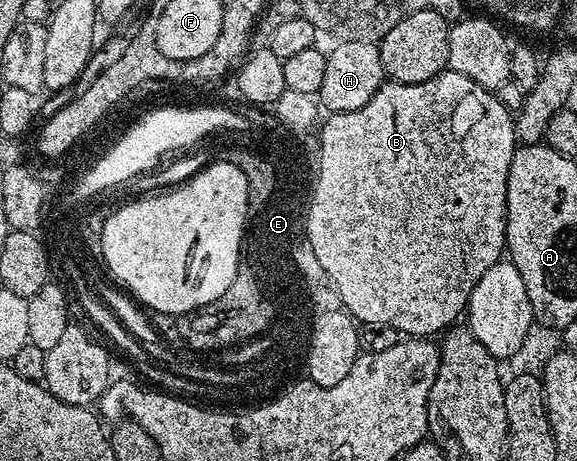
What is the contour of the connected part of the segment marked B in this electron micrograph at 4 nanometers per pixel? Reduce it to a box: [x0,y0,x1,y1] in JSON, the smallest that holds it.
[306,69,516,337]

